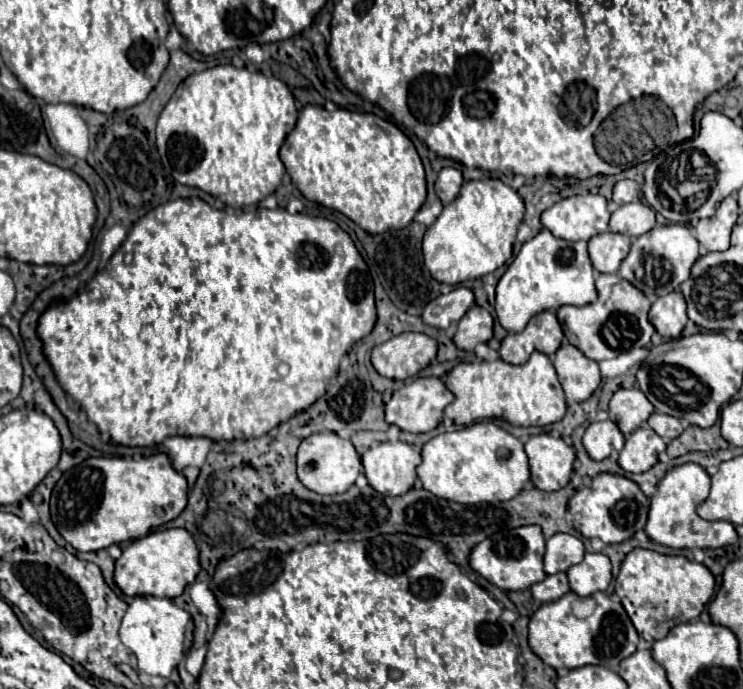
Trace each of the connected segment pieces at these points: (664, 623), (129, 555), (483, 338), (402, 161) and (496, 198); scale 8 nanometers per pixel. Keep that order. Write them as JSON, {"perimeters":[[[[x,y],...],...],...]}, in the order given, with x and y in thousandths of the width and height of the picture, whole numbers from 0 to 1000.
{"perimeters":[[[[865,795],[844,804],[828,842],[828,862],[836,868],[860,923],[871,932],[895,926],[911,903],[941,897],[960,859],[962,839],[946,819],[927,816],[922,807],[895,807]]],[[[246,766],[203,772],[187,784],[179,784],[155,816],[152,842],[168,865],[214,865],[238,868],[246,862],[249,851],[262,845],[268,830],[268,798],[257,775]]],[[[637,441],[629,450],[629,456],[618,464],[610,496],[620,508],[637,508],[642,499],[658,496],[661,488],[664,488],[664,459],[653,447]]],[[[410,154],[376,224],[392,264],[413,290],[456,305],[497,340],[545,331],[572,293],[572,250],[556,206],[532,180],[505,165],[480,165],[462,157],[443,163],[435,154]]],[[[672,258],[631,261],[618,284],[596,299],[596,308],[569,345],[569,377],[580,401],[596,412],[620,412],[666,395],[690,369],[696,331],[704,322],[707,299],[701,284]]]]}

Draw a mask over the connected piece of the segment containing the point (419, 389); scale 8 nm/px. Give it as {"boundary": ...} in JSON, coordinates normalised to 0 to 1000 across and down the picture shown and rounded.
{"boundary":[[[561,549],[529,569],[526,581],[518,586],[518,610],[521,615],[537,618],[542,627],[577,627],[594,612],[596,592],[607,586],[610,578],[612,575],[591,549]]]}

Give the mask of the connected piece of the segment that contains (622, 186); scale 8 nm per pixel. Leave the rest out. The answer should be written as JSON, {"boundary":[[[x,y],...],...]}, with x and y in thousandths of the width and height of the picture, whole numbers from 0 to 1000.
{"boundary":[[[833,261],[825,273],[825,293],[830,293],[833,299],[852,293],[860,287],[860,279],[863,279],[863,273],[855,261]]]}

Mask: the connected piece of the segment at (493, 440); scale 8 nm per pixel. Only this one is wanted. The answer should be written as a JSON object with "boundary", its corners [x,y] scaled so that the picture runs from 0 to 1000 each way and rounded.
{"boundary":[[[642,612],[637,618],[599,627],[580,636],[569,647],[569,671],[561,691],[580,717],[618,731],[647,731],[688,726],[712,697],[712,671],[704,644],[664,612]]]}

